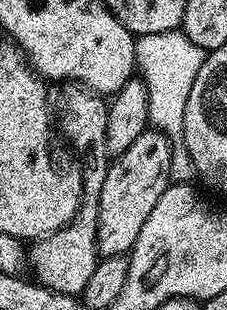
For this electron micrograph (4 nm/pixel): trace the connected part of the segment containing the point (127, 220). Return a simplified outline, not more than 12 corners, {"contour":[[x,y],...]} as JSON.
{"contour":[[148,129],[108,166],[100,256],[126,256],[172,182],[172,140]]}

